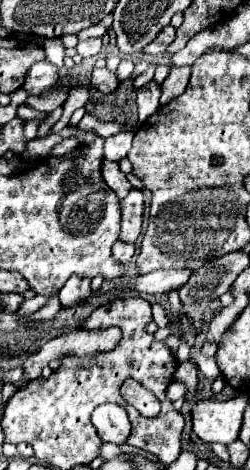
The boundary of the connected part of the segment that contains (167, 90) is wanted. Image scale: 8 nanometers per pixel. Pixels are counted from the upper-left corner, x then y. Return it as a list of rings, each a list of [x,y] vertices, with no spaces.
[[[172,66],[169,75],[162,83],[162,93],[160,97],[160,105],[166,105],[170,100],[178,97],[184,90],[189,82],[191,75],[191,67],[177,67]]]

